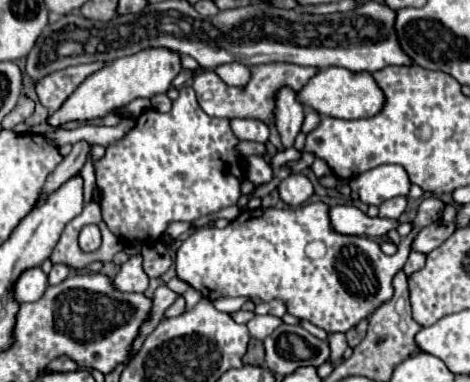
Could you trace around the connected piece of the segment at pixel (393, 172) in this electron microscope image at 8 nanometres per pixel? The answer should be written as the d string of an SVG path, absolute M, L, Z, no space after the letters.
M383 164L371 168L349 182L349 186L359 194L361 202L381 206L385 200L409 194L409 178L403 166Z

